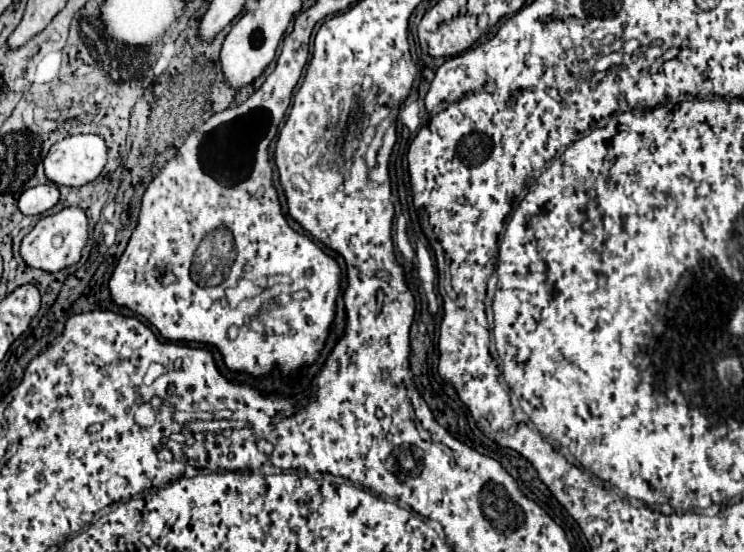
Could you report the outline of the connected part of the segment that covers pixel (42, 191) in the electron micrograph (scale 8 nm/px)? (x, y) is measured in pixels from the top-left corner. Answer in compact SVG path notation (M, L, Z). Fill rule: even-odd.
M46 183L32 187L30 191L24 191L18 199L18 209L24 215L42 215L50 211L58 203L58 199L60 199L58 187L54 183Z

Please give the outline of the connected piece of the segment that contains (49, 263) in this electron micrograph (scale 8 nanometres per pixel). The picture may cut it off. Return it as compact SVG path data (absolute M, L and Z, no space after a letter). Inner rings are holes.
M66 207L54 215L44 215L36 223L36 227L22 239L20 255L26 265L34 269L42 269L48 273L62 271L80 261L80 253L88 241L88 219L86 213L78 207Z

